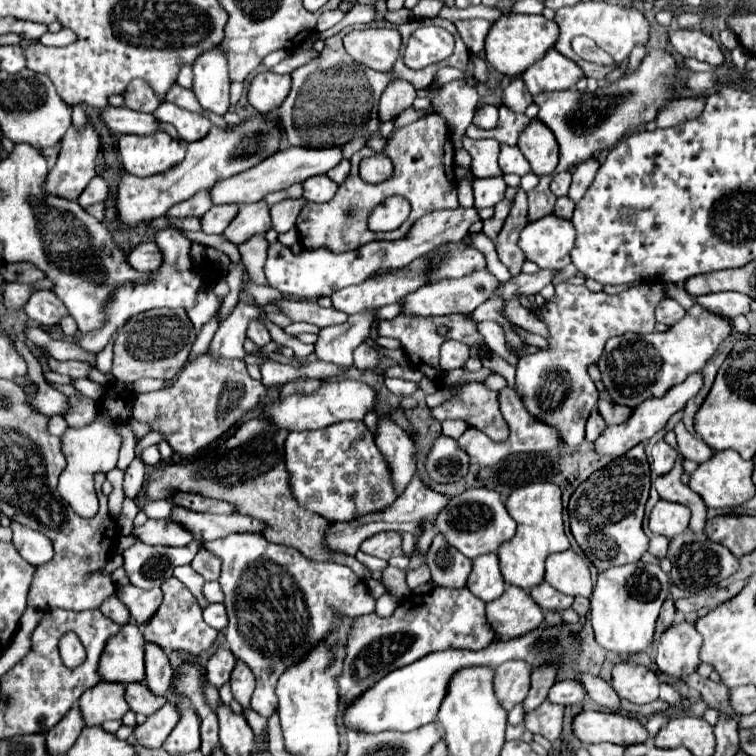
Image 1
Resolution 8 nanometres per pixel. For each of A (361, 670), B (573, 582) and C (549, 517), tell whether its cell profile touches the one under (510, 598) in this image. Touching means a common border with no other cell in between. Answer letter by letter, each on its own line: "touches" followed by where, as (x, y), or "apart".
A: touches (488, 621)
B: apart
C: touches (518, 586)

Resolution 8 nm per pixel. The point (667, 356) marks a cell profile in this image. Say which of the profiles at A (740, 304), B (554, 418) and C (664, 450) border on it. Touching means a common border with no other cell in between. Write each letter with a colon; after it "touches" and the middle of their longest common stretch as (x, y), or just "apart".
A: touches (711, 311)
B: touches (621, 335)
C: apart

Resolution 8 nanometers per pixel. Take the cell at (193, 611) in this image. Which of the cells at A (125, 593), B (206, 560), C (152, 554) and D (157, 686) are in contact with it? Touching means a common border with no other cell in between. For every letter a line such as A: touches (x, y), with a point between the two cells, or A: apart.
A: touches (156, 608)
B: apart
C: touches (166, 579)
D: touches (157, 645)

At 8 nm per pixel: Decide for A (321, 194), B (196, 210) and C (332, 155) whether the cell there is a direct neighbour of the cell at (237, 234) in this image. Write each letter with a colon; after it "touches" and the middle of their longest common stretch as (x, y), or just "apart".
A: apart
B: apart
C: touches (251, 202)

